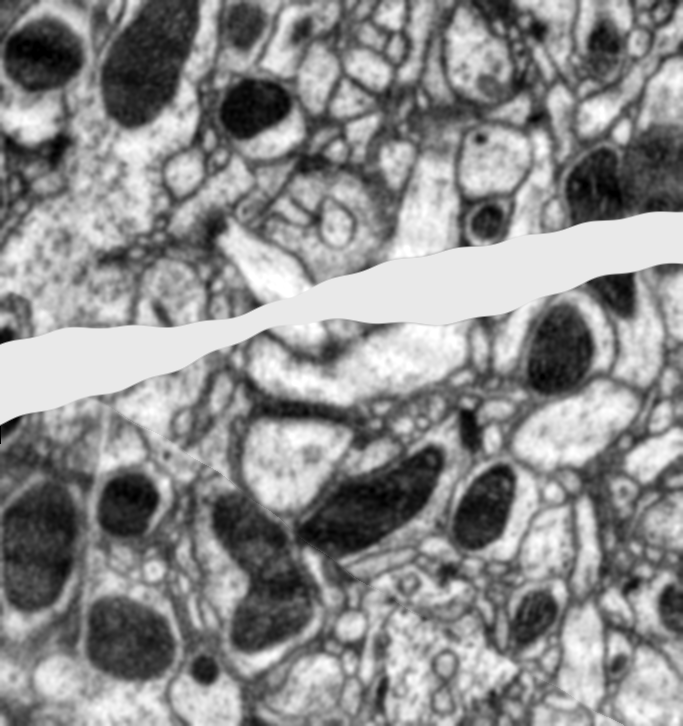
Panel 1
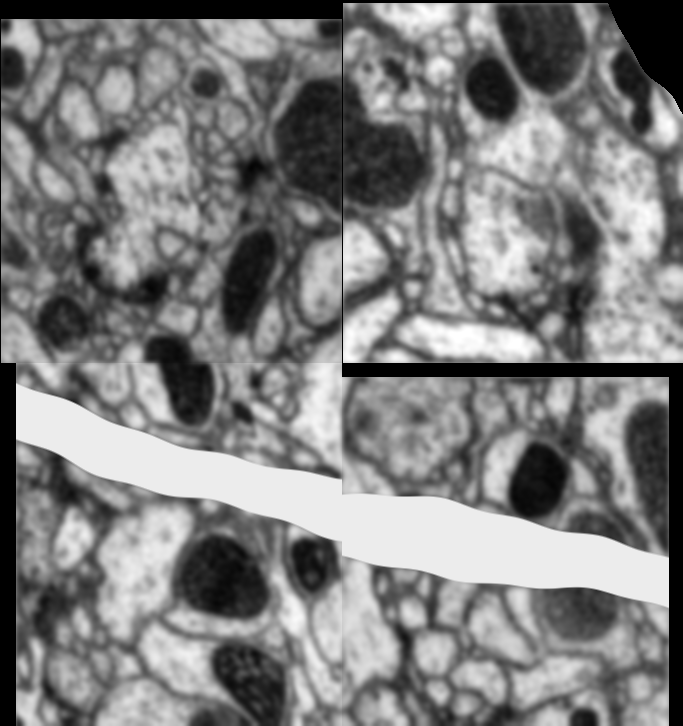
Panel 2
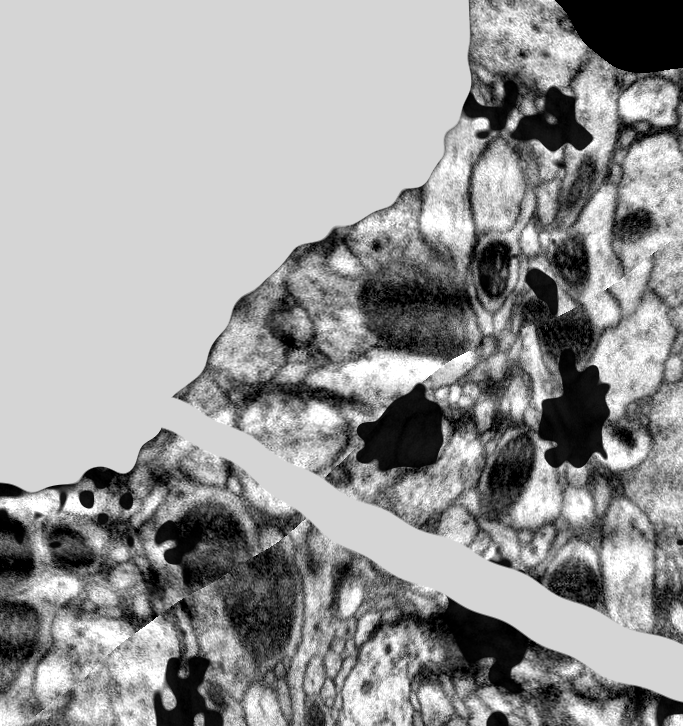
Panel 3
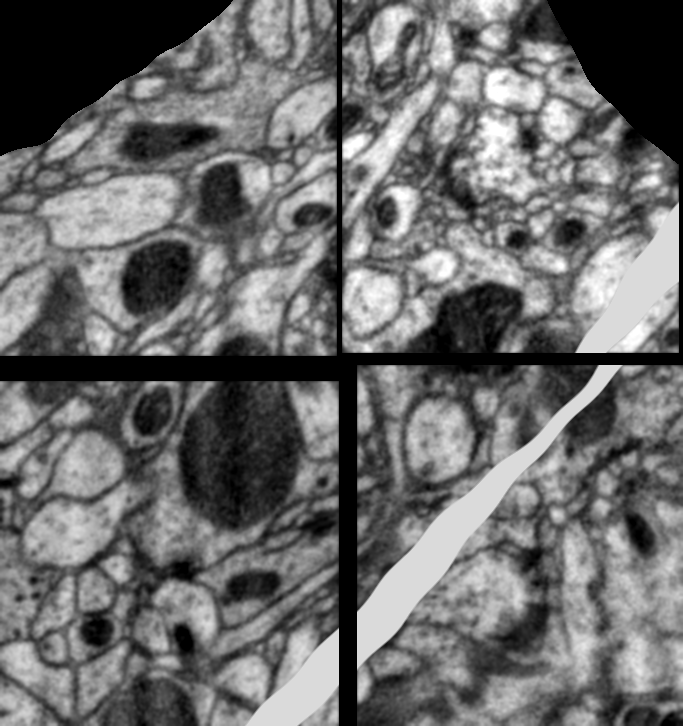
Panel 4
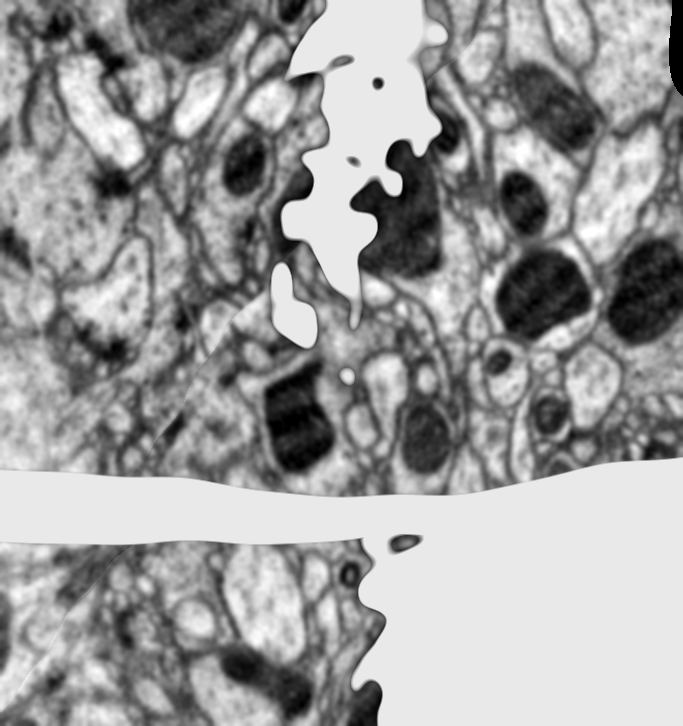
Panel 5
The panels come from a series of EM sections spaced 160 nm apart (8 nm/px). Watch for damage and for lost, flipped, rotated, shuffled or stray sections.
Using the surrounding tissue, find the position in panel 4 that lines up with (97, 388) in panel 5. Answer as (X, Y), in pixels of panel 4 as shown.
(571, 573)

